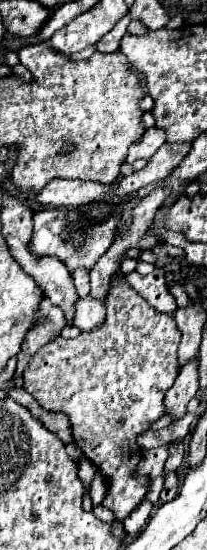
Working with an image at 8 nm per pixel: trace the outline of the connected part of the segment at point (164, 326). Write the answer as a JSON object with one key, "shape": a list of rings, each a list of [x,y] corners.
{"shape":[[[117,274],[105,298],[105,322],[91,332],[81,332],[77,338],[65,340],[55,338],[51,344],[39,348],[23,372],[23,388],[47,410],[63,412],[69,416],[73,440],[83,450],[83,456],[91,460],[107,482],[105,508],[113,510],[117,520],[123,522],[131,510],[139,506],[149,490],[147,476],[135,476],[139,462],[143,460],[143,450],[135,442],[137,434],[149,430],[165,414],[163,398],[173,386],[179,374],[177,348],[181,332],[177,330],[175,318],[169,314],[155,312],[135,290],[129,288],[123,274]]]}

